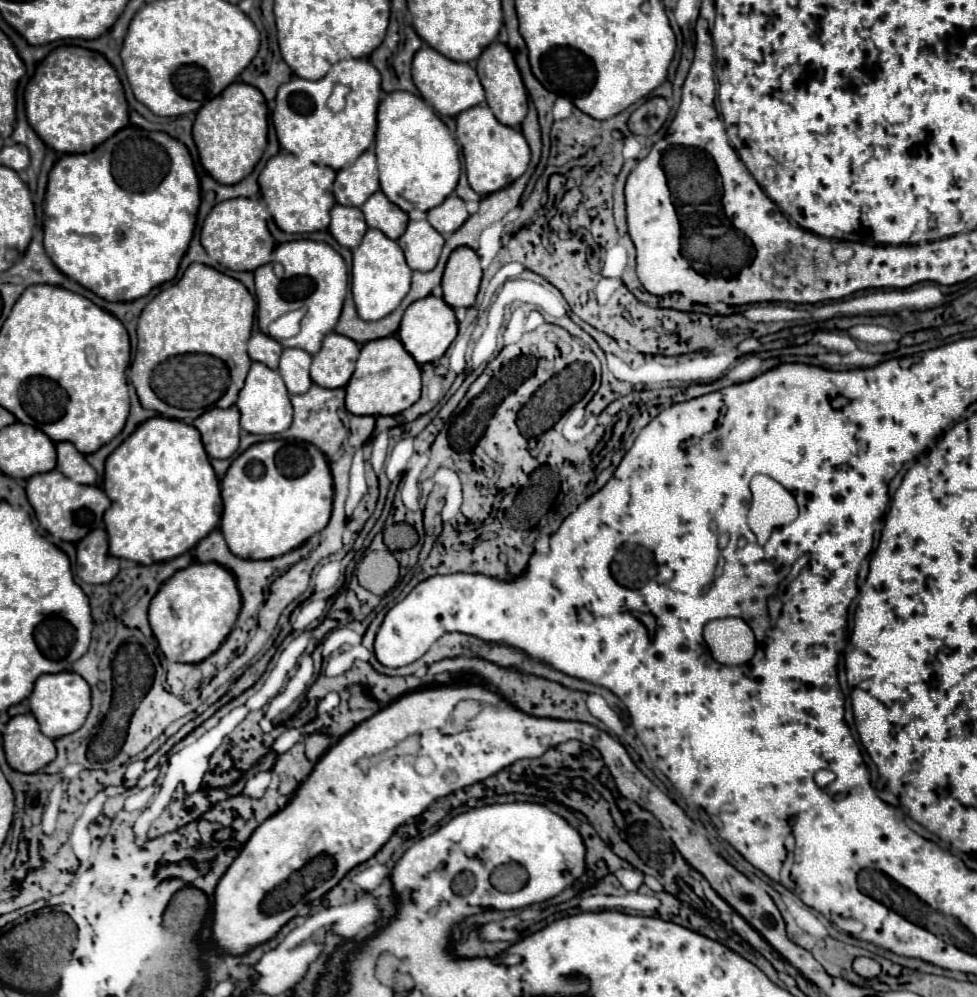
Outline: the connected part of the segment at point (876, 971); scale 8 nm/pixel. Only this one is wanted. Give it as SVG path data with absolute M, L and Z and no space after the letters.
M858 957L854 961L854 971L864 979L874 979L880 975L880 965L878 965L878 961L874 961L870 957Z

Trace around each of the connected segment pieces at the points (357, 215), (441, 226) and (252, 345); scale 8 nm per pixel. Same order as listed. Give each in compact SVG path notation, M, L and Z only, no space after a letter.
M334 205L334 209L330 211L330 233L334 235L334 239L348 247L354 249L360 245L368 225L364 221L364 215L358 207L344 207L344 205Z
M448 195L440 205L432 207L426 215L428 223L442 235L454 233L468 219L466 205L458 195Z
M258 331L248 341L248 355L252 361L260 361L260 363L268 365L270 369L276 369L280 355L282 355L282 345L276 339L272 339L270 335Z

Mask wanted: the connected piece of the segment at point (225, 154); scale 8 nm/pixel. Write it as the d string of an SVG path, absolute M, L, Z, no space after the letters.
M234 81L226 91L206 103L194 121L194 141L200 153L202 167L218 179L218 183L238 183L260 161L266 149L266 133L268 133L268 107L264 95L244 83Z

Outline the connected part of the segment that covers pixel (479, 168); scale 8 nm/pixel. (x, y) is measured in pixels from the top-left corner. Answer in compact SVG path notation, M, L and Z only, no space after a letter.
M476 105L462 111L456 117L456 137L462 145L468 183L478 195L490 195L510 185L528 167L530 149L524 135L512 127L498 123L488 105Z

